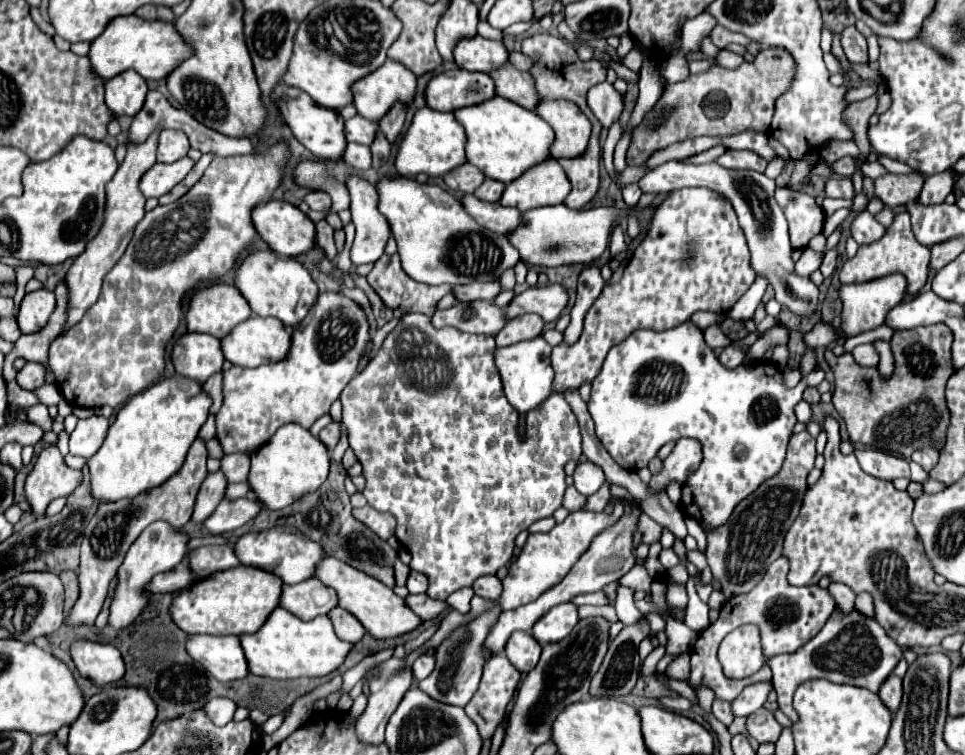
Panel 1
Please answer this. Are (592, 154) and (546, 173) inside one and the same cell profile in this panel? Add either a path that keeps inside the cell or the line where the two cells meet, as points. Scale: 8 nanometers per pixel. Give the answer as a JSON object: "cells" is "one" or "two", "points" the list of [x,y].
{"cells":"two","points":[[558,160],[571,185],[570,194],[566,197],[563,204]]}

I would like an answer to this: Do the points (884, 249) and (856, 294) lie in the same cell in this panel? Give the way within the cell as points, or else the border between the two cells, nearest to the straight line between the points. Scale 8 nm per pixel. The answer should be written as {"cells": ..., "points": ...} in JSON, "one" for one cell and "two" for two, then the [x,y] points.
{"cells":"two","points":[[841,285],[866,284],[868,281],[878,280],[880,277],[899,273],[905,277],[907,283],[906,297]]}

